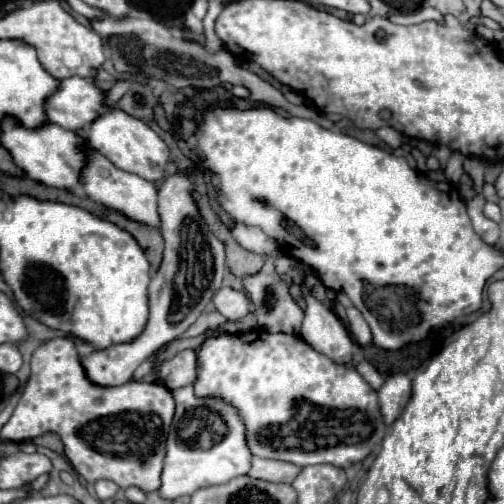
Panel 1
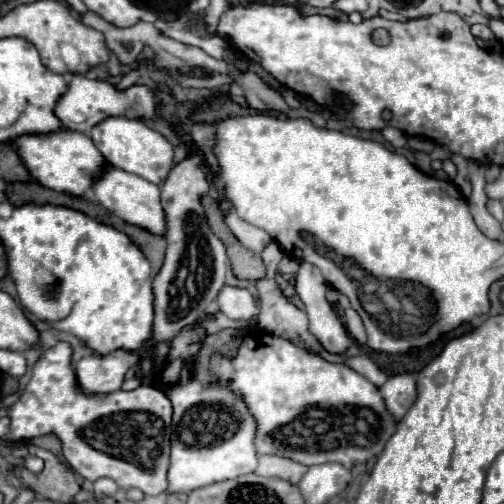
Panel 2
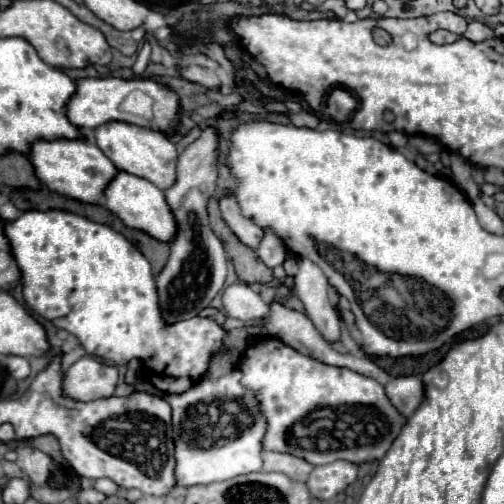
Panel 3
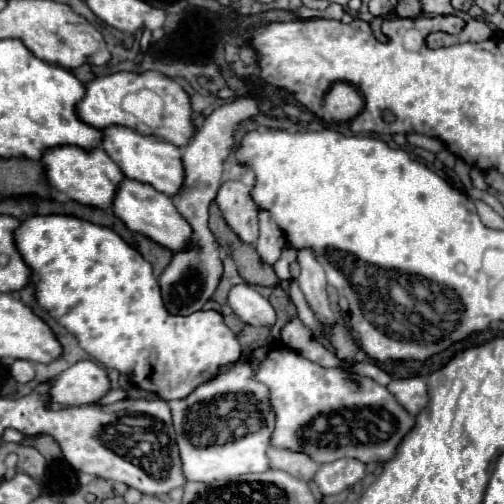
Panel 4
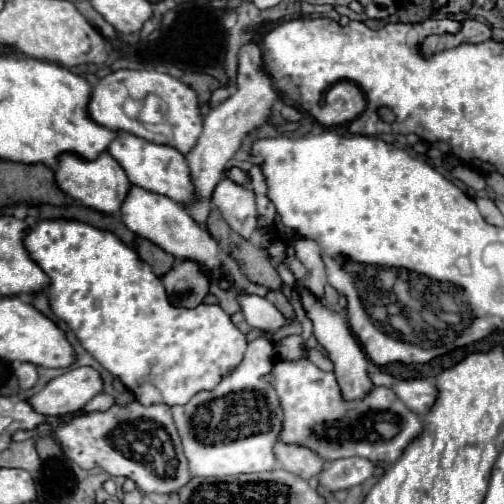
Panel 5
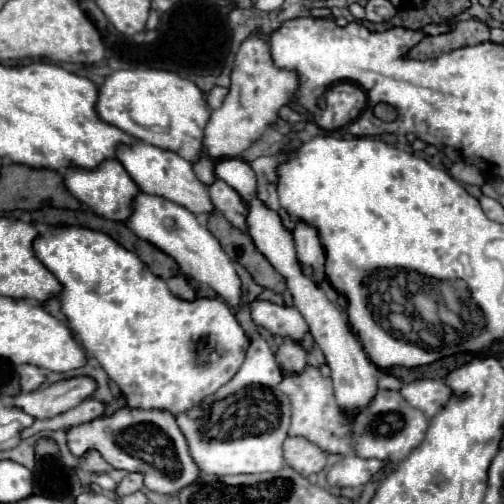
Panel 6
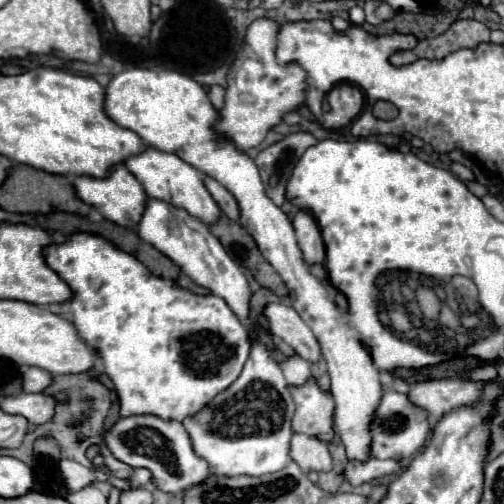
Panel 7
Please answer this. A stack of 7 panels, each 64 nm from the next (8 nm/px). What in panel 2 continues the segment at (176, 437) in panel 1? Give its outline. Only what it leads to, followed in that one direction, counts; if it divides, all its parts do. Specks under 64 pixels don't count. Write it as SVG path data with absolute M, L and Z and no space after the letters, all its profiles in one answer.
M192 380L186 386L170 386L168 398L174 406L166 488L168 494L190 494L196 488L232 480L256 470L256 424L254 418L248 414L244 402L232 390L228 390L226 386L212 388L204 382Z

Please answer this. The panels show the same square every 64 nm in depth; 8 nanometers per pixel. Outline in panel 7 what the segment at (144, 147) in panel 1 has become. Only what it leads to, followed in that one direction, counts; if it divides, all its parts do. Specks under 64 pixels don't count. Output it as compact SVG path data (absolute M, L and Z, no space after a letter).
M150 146L150 148L144 148L140 154L128 156L124 160L124 166L140 180L140 184L144 186L144 192L150 198L158 198L158 200L164 200L164 202L168 202L172 206L184 208L186 212L190 212L192 216L196 216L204 224L212 224L214 220L218 220L220 208L212 200L208 190L204 188L200 172L196 168L192 168L190 164L186 164L184 160L180 160L176 154L160 152L160 150Z

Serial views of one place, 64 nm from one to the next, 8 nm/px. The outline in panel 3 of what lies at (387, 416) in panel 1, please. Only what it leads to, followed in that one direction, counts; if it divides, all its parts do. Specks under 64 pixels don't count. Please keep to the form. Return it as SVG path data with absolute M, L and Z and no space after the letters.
M418 376L394 378L384 386L384 390L386 390L388 400L392 400L392 406L404 418L408 418L420 406L420 402L424 398L424 386Z

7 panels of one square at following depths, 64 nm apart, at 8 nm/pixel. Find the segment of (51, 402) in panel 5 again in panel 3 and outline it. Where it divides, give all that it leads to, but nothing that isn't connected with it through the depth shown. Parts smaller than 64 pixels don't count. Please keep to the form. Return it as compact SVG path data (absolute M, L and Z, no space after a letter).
M84 356L64 374L64 392L74 400L96 400L112 396L118 382L118 366L106 366L98 358Z

